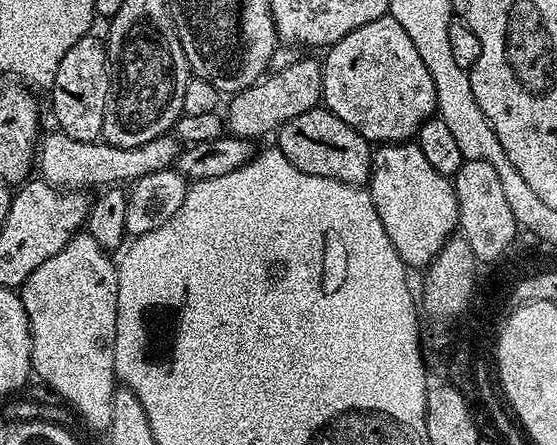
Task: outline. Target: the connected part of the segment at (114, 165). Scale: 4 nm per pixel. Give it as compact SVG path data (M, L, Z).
M52 130L44 135L41 147L37 152L37 172L43 180L57 189L90 190L94 184L98 186L119 186L126 182L140 180L145 174L153 174L157 170L165 170L174 165L181 151L178 136L168 134L153 138L153 142L145 142L145 146L136 148L118 148L106 142L81 142L77 138L69 138L64 132Z

